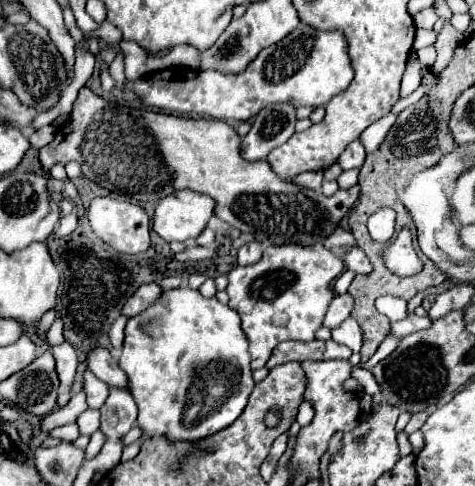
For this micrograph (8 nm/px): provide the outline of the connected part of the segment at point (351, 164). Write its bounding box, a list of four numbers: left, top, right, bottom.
[337,140,365,170]

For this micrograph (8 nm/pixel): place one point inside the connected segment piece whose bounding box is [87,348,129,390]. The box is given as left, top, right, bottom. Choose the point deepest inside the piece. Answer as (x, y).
(101, 364)

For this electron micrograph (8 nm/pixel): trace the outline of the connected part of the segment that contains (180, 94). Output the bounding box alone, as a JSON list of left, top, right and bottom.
[127,24,353,120]

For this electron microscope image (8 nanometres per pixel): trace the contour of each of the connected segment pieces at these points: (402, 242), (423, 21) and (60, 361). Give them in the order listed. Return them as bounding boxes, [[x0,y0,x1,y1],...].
[[383,228,423,276],[413,6,437,30],[51,342,77,390]]

